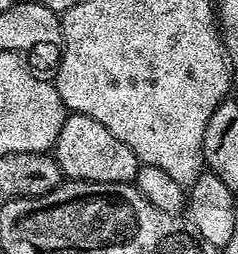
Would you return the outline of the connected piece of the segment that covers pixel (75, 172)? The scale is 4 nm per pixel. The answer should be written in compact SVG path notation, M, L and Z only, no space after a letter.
M75 113L64 120L62 133L58 133L54 148L54 158L65 180L81 179L87 183L132 183L137 169L142 165L134 153L126 149L126 145L122 145L110 129L106 129L106 125L98 125L98 121Z

